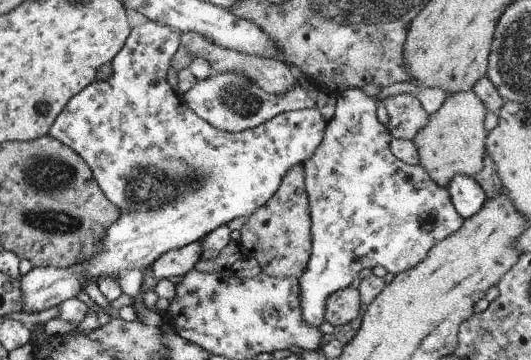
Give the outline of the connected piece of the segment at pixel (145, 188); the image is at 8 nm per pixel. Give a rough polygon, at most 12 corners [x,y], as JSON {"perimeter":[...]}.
{"perimeter":[[133,27],[49,136],[119,218],[95,256],[18,278],[33,314],[273,196],[317,107],[230,133],[167,82],[178,33]]}

